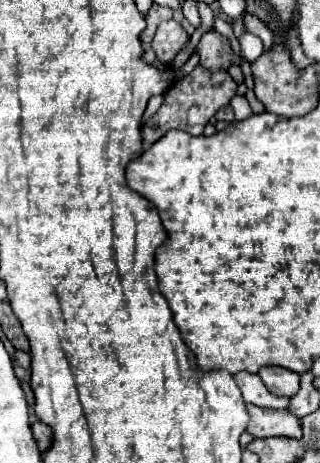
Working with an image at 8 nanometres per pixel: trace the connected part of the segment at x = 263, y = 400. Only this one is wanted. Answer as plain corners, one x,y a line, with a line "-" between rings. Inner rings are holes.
241,371
241,373
237,373
233,379
235,379
235,383
239,385
245,403
265,405
265,407
275,407
275,409
287,409
287,407
289,407
289,399
287,399
287,397
269,395
269,391
265,389
265,385
263,385
263,381
259,379
259,375
251,375
251,373

